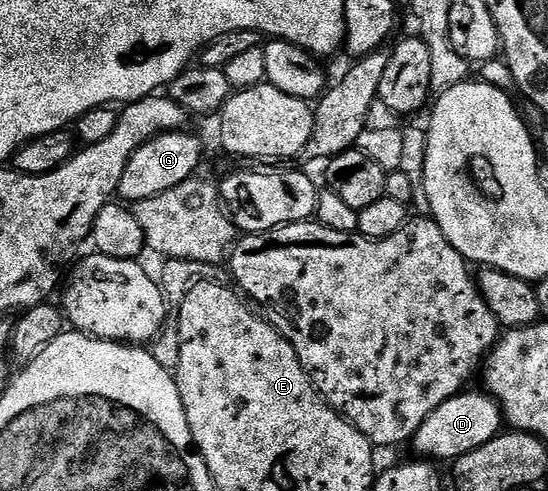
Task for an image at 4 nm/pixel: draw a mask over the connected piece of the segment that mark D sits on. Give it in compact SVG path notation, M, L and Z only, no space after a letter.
M462 392L456 394L453 398L448 398L415 432L411 439L411 446L418 450L420 457L425 460L438 460L442 458L446 464L452 463L459 456L467 452L475 452L475 448L487 444L496 434L502 433L503 419L501 416L501 406L490 394L478 392L478 394L469 394Z

